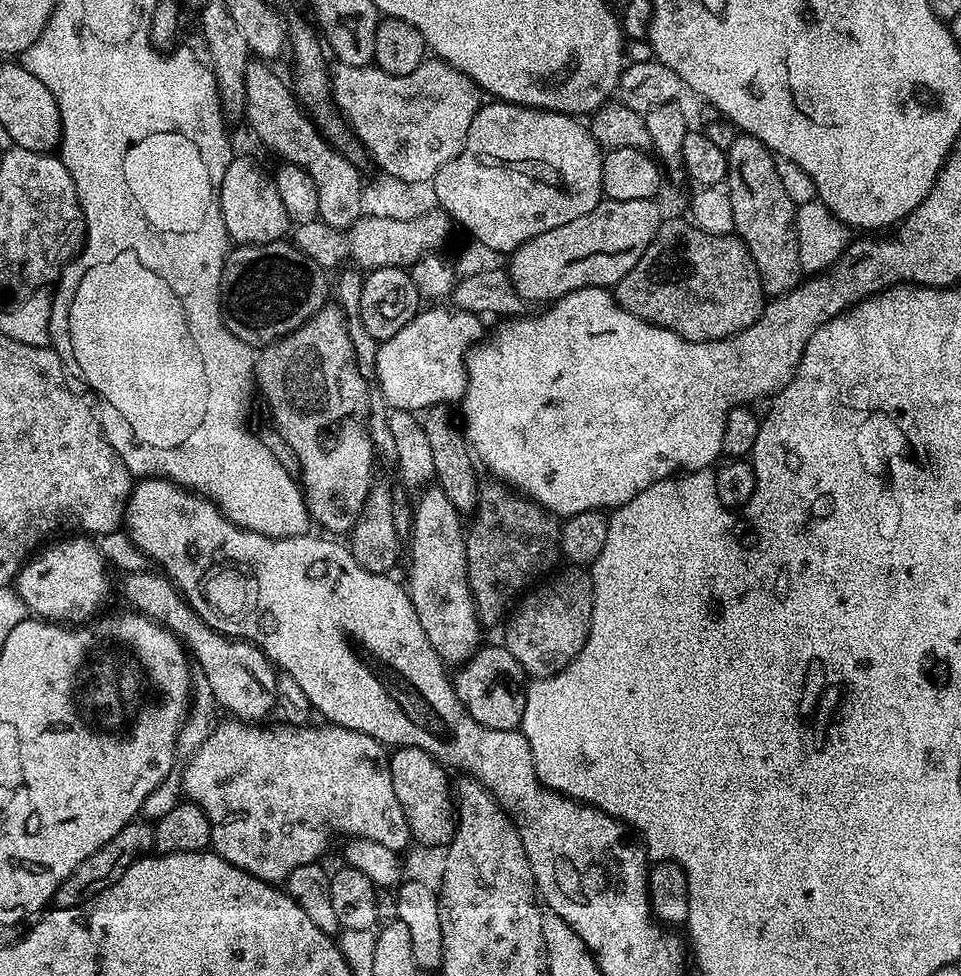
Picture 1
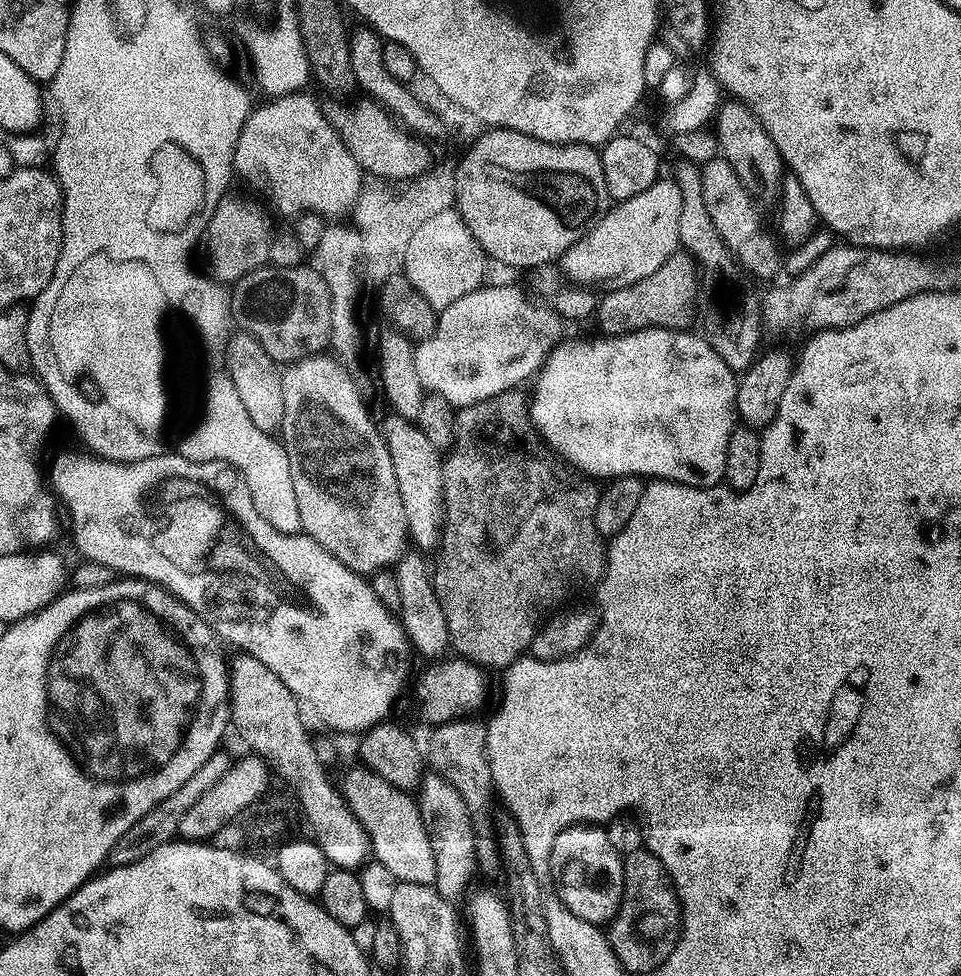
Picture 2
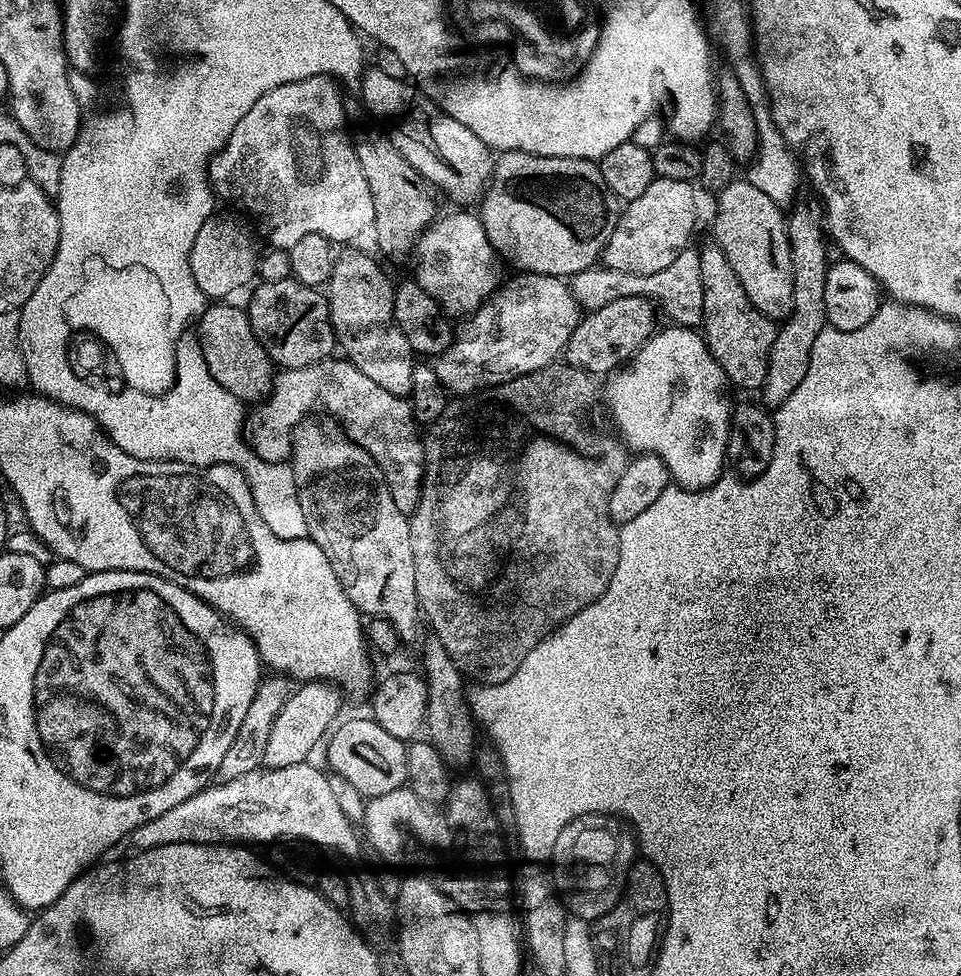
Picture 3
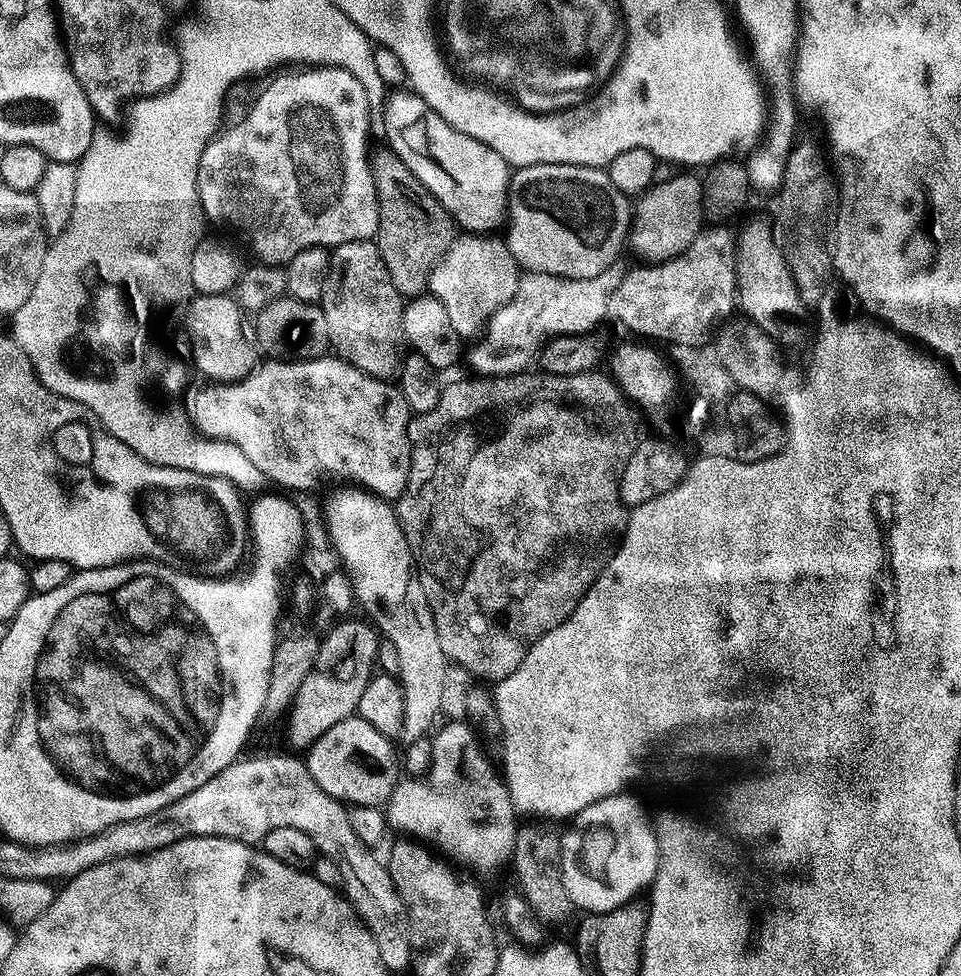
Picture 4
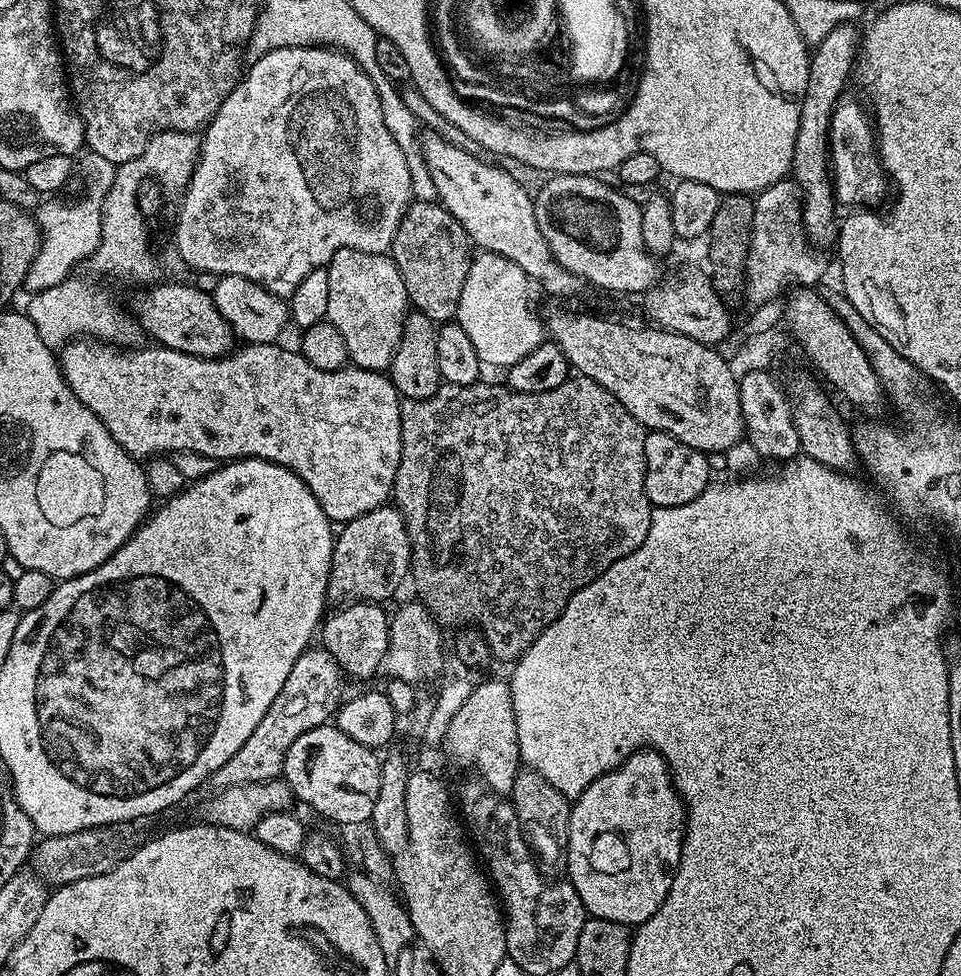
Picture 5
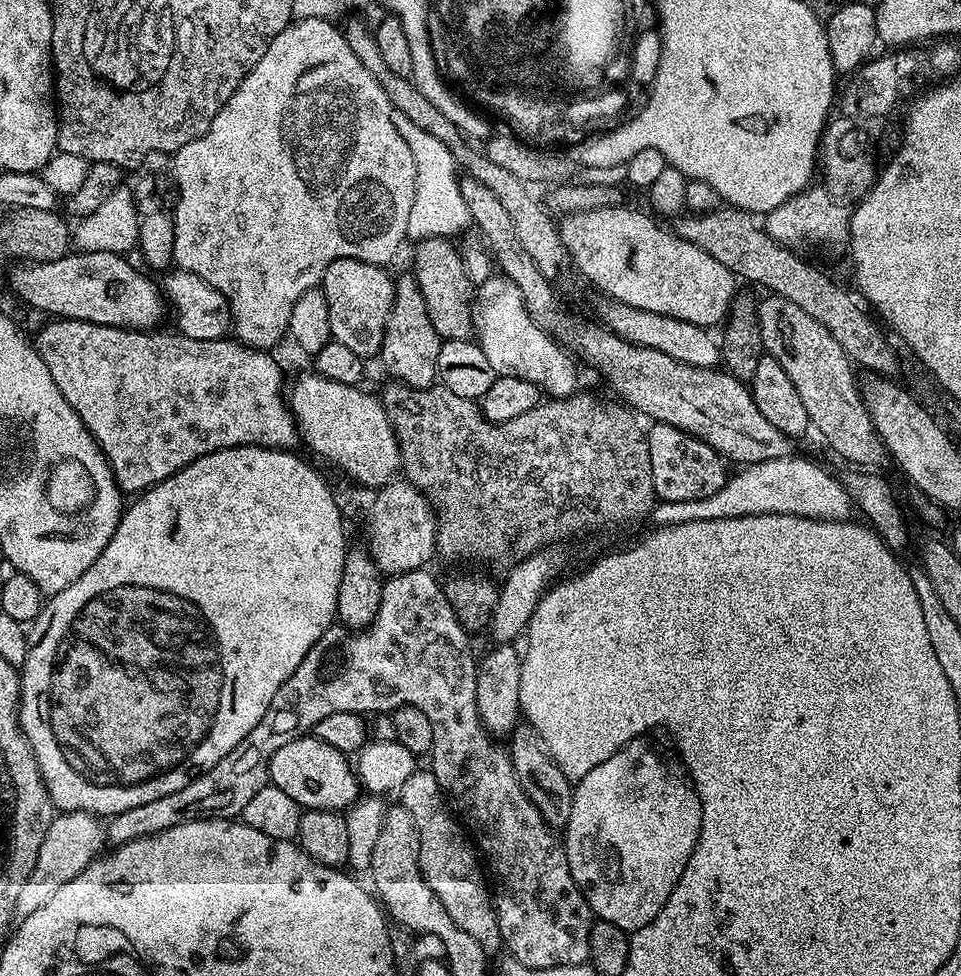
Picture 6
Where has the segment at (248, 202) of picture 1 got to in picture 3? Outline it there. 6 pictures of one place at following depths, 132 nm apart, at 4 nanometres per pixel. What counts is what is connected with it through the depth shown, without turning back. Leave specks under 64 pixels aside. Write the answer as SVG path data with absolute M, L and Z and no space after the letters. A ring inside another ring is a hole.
M213 214L206 222L202 222L202 230L198 230L194 238L194 246L190 250L190 270L194 274L194 282L198 282L198 290L202 290L205 298L220 302L225 298L232 298L239 288L247 289L257 279L260 257L261 253L256 252L256 240L252 237L251 230L242 221L235 220L232 216Z

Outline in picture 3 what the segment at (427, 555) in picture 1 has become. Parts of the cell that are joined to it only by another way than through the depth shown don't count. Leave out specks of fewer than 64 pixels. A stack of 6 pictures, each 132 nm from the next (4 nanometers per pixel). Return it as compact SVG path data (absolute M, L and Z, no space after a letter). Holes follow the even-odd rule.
M329 358L320 360L305 368L285 368L275 373L272 390L267 397L255 405L256 408L247 413L242 425L246 433L248 445L256 455L263 458L268 464L285 463L292 455L292 434L300 423L309 415L311 408L325 408L327 415L335 420L348 435L349 440L362 446L380 468L380 473L388 483L390 498L394 498L394 506L405 514L415 512L420 501L420 487L424 481L424 441L418 431L418 425L412 417L411 403L398 394L390 394L383 386L378 386L374 378L366 378L358 366L349 364L347 359Z

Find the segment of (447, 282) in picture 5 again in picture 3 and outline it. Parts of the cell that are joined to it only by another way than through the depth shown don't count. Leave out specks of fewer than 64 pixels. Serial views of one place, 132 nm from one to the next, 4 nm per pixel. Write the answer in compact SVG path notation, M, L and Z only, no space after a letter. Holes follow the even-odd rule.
M368 123L372 124L360 124L357 128L355 125L352 145L374 200L372 234L375 234L379 248L386 255L400 258L415 249L421 234L432 224L438 211L436 212L436 206L432 202L429 187L406 162L401 151L390 142L384 129L379 123Z

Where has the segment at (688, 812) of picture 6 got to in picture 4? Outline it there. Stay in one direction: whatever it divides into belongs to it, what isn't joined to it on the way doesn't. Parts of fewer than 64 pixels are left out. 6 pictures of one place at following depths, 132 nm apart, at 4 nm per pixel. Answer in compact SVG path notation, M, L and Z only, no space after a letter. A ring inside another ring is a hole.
M627 791L618 793L616 796L607 796L598 802L594 802L590 806L586 806L586 810L582 810L577 816L571 817L570 825L572 829L568 833L560 836L560 865L562 866L562 882L566 886L566 894L572 900L573 905L577 909L581 908L584 914L599 914L601 912L612 912L616 908L623 908L631 905L632 900L640 891L651 889L653 880L656 879L656 871L660 869L660 846L656 837L656 829L654 827L653 817L644 809L644 804L636 796L628 796Z

